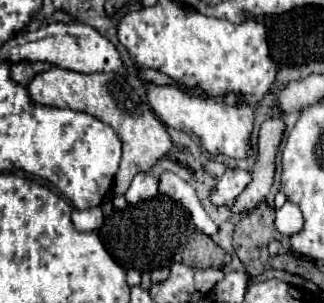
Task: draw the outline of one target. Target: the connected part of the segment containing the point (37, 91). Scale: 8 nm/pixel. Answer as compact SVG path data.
M52 66L48 72L34 76L32 84L28 84L28 96L34 104L86 112L114 128L122 142L122 160L112 186L112 190L116 188L116 194L124 194L132 182L132 176L136 176L138 172L148 172L172 148L172 138L168 136L164 124L152 114L150 106L130 88L122 74L80 74Z

